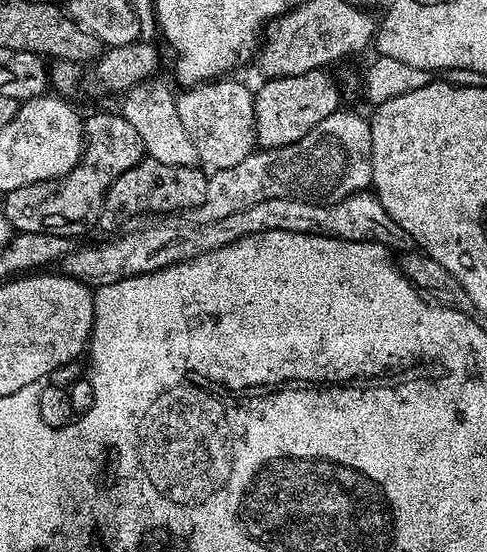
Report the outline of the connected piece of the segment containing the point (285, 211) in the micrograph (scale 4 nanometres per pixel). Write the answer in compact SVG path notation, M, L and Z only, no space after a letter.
M365 190L363 192L355 192L352 196L342 198L342 202L337 204L316 204L312 200L295 200L294 198L266 198L266 202L254 202L254 206L249 206L247 210L238 210L238 214L230 214L227 218L220 218L218 222L206 222L205 224L197 224L195 222L189 222L189 224L152 224L149 228L140 228L137 232L130 232L126 236L125 234L119 235L117 238L104 238L101 244L88 244L85 248L80 246L73 247L71 252L64 255L64 259L59 261L58 268L61 273L70 278L74 278L78 282L87 284L93 289L101 288L104 284L113 284L119 280L125 280L131 276L141 276L147 272L157 272L163 268L169 268L171 264L178 264L181 260L193 260L195 256L201 256L206 254L210 250L222 250L222 246L230 246L230 242L238 242L242 238L247 236L253 236L254 234L262 234L266 230L286 230L287 232L293 232L294 234L314 234L315 236L333 236L339 240L365 240L371 244L382 244L389 250L397 250L396 248L404 248L400 250L408 250L413 247L412 236L406 234L406 230L402 230L402 226L398 226L398 222L394 222L394 218L390 218L390 214L386 214L386 210L382 206L382 202L371 191Z

